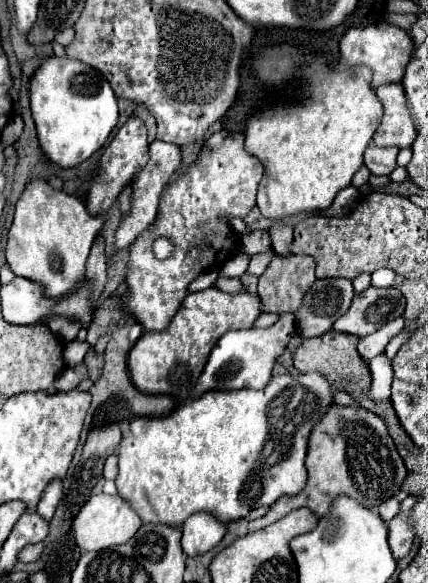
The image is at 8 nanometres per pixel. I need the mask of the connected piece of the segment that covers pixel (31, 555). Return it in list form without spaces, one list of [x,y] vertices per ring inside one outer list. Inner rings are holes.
[[[37,543],[37,545],[27,545],[19,551],[19,561],[23,563],[33,563],[39,559],[39,555],[43,553],[43,543]]]

